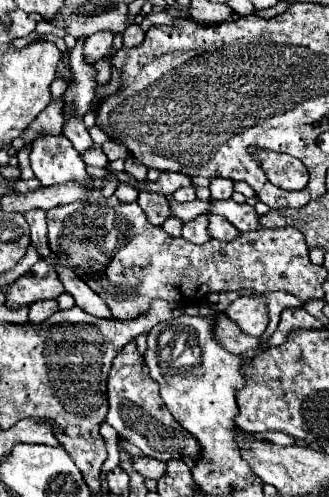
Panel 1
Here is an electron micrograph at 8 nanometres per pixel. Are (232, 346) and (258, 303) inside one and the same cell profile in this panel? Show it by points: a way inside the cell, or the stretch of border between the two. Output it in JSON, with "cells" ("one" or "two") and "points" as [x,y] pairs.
{"cells":"two","points":[[222,313],[225,313],[225,316],[230,318],[232,322],[238,324],[242,332],[248,334],[248,336],[260,338]]}

